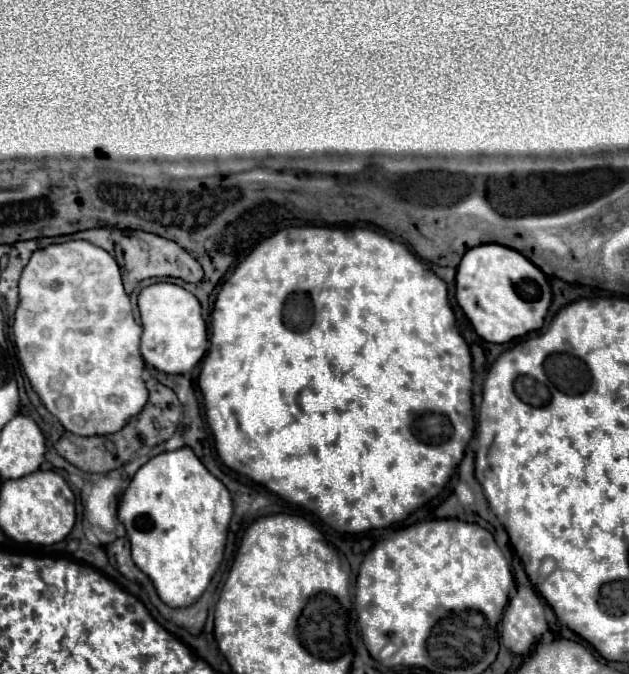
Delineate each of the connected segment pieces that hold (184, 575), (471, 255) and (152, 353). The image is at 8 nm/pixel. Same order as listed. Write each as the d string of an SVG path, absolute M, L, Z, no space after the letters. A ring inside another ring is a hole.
M187 446L173 452L163 452L143 464L119 504L119 520L127 530L133 562L151 578L159 598L171 608L187 608L195 604L209 586L223 560L231 516L233 502L227 486L217 480Z
M481 244L471 248L457 268L457 302L483 340L503 344L543 326L551 284L523 254L499 244Z
M157 282L139 292L139 312L143 324L141 356L145 364L165 374L191 372L209 346L207 326L201 316L199 300L177 284Z

